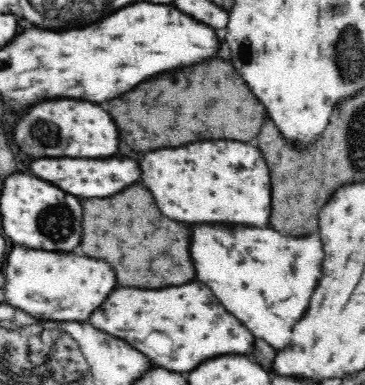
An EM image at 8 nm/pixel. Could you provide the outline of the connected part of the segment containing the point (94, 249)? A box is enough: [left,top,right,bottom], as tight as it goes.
[80,184,194,288]

